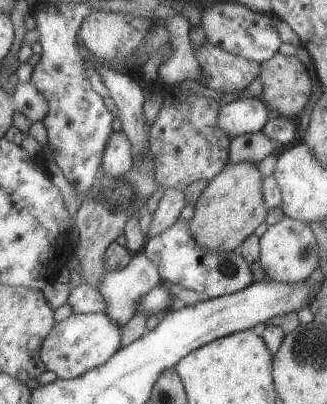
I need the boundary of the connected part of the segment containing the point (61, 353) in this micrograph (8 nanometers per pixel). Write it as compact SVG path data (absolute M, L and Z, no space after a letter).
M105 313L71 314L67 319L56 322L46 335L40 349L40 358L46 369L56 373L57 378L70 380L111 359L120 349L121 334L122 329Z

